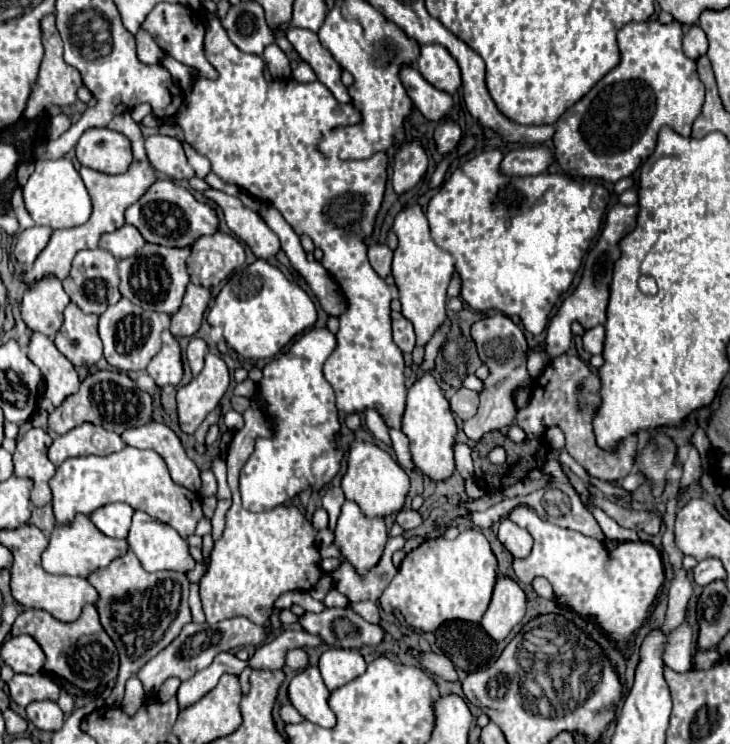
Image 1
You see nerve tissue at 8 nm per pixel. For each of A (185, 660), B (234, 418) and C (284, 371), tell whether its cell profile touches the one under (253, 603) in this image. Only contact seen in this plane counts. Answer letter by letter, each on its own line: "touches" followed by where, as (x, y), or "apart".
A: touches (234, 616)
B: touches (243, 423)
C: touches (238, 481)

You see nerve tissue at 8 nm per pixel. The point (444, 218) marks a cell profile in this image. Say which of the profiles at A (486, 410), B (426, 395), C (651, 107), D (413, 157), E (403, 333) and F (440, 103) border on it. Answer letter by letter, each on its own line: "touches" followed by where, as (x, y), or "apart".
A: touches (500, 312)
B: apart
C: touches (578, 177)
D: apart
E: apart
F: apart

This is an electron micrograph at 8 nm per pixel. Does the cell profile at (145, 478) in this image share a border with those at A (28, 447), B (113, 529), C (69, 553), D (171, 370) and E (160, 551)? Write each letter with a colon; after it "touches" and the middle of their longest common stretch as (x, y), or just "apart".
A: touches (48, 484)
B: touches (111, 503)
C: touches (73, 519)
D: apart
E: touches (161, 521)

